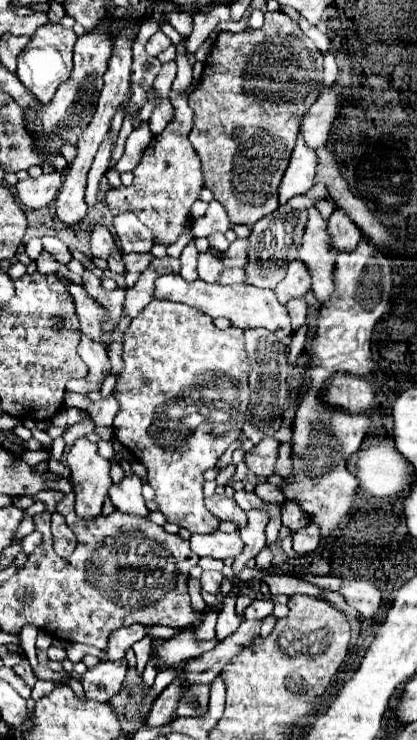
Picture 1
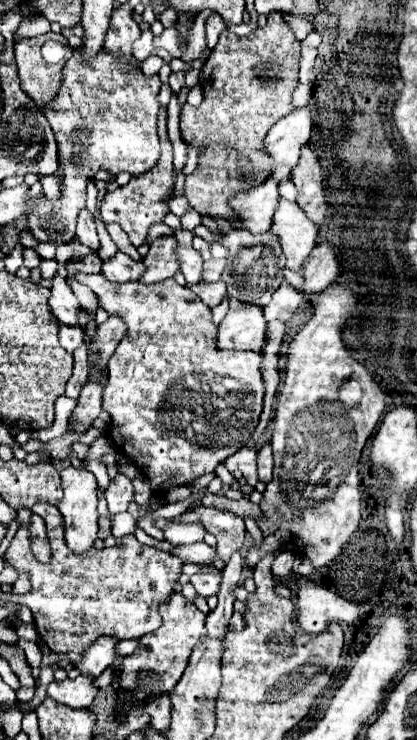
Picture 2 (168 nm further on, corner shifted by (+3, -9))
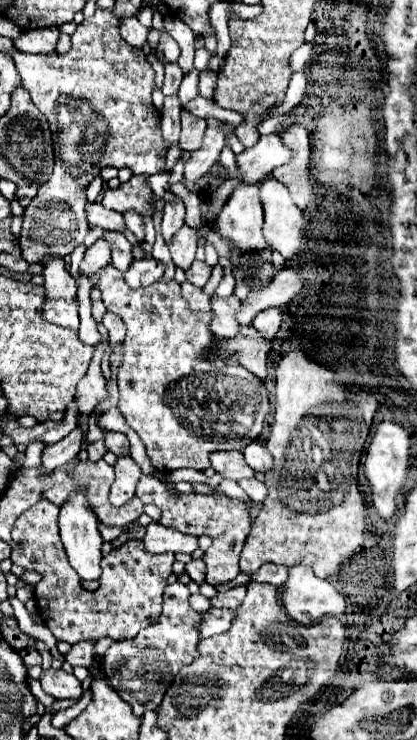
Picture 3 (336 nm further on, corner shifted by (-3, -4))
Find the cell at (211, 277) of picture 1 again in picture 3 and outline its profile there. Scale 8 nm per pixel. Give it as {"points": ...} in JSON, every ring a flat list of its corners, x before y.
{"points":[[184,225,170,241,170,253,172,253,176,267,180,267,184,271,190,269,194,263,196,247,198,247,198,233]]}

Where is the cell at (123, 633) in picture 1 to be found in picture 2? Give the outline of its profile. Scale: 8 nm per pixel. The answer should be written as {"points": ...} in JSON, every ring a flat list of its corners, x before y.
{"points":[[100,636,90,644,90,648,82,654,80,662,72,662,82,676,100,676,114,660,116,660,116,638,110,636]]}

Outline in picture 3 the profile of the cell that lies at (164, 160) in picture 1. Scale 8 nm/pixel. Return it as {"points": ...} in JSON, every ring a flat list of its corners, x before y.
{"points":[[132,175,132,179,122,183,118,189,106,189,102,197,102,205,118,213,136,211,142,217,144,227,146,227,144,243,152,245,156,237,154,223,152,223,152,215,154,215,152,199,154,199,154,193,148,185,148,175]]}

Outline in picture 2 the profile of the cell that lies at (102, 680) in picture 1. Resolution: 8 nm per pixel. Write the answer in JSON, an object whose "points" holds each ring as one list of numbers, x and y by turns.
{"points":[[78,676,76,680,62,680,62,682,52,682,46,688,46,694,66,706,72,708,88,708,92,700,98,694,98,688,92,686,94,676]]}

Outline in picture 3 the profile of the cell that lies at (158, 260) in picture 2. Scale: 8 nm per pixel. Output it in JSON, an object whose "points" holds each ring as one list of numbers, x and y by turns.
{"points":[[180,199,166,203,162,219,162,237,166,243,172,241,172,235,176,233,178,227,182,227,182,223,184,223,184,203]]}

